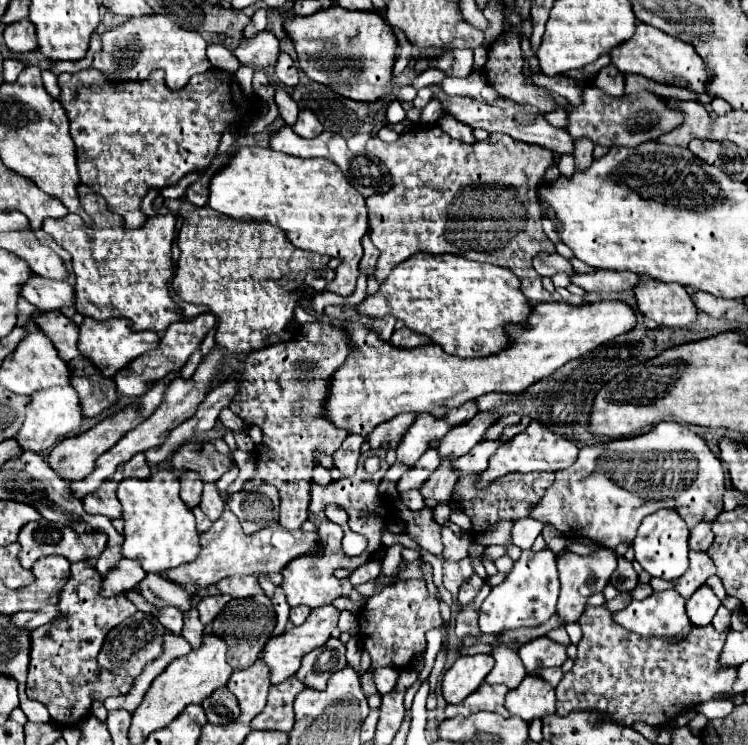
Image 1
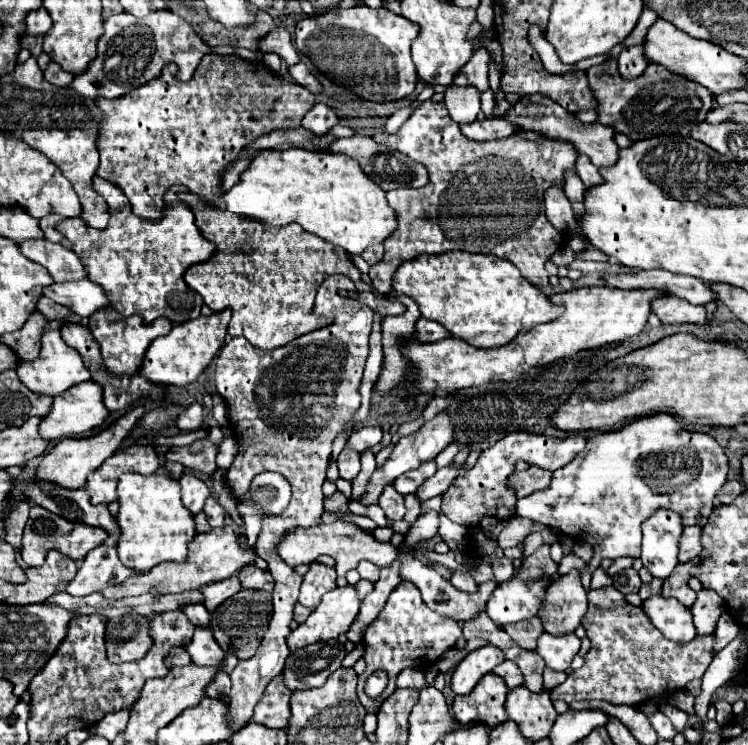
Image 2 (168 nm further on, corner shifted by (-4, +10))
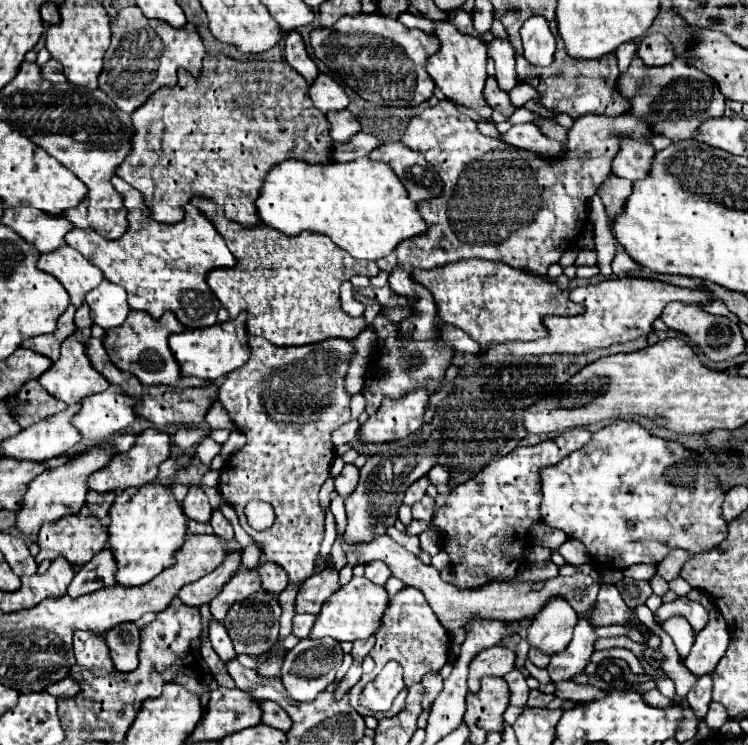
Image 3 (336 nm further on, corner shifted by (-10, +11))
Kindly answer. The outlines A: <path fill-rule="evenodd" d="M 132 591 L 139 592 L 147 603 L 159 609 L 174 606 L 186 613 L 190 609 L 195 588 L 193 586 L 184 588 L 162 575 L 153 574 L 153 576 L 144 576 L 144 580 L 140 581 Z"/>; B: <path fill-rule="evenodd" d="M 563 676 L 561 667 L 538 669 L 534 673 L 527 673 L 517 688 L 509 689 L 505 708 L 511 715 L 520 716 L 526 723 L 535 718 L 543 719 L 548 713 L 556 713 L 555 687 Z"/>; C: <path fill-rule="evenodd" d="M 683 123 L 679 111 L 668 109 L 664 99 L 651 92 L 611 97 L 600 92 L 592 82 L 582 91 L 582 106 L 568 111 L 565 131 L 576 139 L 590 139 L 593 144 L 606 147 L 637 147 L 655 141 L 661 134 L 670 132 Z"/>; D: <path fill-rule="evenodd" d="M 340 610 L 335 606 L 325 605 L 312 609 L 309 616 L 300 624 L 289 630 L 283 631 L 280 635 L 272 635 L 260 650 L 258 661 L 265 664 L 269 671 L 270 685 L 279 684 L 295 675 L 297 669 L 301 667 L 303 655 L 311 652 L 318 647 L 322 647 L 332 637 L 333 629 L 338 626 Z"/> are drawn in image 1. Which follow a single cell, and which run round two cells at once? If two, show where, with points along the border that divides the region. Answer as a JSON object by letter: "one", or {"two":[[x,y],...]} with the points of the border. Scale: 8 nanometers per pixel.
{"A":"one","B":{"two":[[533,673],[546,679],[554,687]]},"C":"one","D":"one"}

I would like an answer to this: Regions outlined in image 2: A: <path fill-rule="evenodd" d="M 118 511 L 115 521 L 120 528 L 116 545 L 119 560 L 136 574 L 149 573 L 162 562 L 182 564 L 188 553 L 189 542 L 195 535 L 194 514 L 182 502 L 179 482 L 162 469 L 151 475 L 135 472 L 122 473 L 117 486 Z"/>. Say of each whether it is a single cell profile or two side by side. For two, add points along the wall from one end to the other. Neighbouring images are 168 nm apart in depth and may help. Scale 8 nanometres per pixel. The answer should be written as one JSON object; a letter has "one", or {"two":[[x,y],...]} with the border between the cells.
{"A":"one"}

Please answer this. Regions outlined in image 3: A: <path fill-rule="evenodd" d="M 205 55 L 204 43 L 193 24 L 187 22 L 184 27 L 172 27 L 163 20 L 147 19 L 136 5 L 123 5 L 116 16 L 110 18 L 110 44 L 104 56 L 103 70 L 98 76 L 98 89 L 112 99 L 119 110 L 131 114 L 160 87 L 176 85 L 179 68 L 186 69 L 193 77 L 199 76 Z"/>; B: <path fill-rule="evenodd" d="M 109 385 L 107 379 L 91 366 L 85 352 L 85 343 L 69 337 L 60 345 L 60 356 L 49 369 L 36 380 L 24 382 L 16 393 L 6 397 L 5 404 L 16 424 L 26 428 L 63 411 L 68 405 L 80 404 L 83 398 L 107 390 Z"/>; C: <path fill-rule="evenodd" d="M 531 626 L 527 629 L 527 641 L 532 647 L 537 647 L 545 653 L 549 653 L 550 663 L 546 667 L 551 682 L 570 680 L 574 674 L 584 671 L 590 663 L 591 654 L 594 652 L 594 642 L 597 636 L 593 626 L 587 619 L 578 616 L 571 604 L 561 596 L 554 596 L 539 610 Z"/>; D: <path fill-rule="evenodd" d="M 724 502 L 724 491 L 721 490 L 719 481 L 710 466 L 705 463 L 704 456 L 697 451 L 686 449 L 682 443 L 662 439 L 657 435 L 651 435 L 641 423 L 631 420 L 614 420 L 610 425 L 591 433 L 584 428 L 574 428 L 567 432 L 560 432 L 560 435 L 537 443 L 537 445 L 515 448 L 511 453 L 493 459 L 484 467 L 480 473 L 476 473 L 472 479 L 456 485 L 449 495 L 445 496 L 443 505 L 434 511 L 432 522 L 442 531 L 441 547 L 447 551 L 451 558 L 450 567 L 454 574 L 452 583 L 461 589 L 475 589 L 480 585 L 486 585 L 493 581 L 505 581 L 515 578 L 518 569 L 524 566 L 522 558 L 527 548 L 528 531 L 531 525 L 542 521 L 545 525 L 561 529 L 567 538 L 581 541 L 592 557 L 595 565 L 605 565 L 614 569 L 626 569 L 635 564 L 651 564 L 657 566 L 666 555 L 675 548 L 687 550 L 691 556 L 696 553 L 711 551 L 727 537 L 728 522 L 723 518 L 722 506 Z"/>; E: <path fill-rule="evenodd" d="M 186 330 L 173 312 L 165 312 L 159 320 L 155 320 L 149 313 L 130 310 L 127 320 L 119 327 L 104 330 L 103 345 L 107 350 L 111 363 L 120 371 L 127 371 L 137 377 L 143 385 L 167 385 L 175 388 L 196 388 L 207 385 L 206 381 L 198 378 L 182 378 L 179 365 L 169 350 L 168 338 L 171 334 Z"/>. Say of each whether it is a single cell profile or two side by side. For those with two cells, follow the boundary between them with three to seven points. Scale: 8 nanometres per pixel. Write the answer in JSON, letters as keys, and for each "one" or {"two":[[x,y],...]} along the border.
{"A":"one","B":{"two":[[35,380],[50,394],[68,404]]},"C":{"two":[[580,617],[573,628],[572,636],[566,646],[560,651],[549,655]]},"D":{"two":[[592,434],[586,444],[538,473],[540,520]]},"E":"one"}

